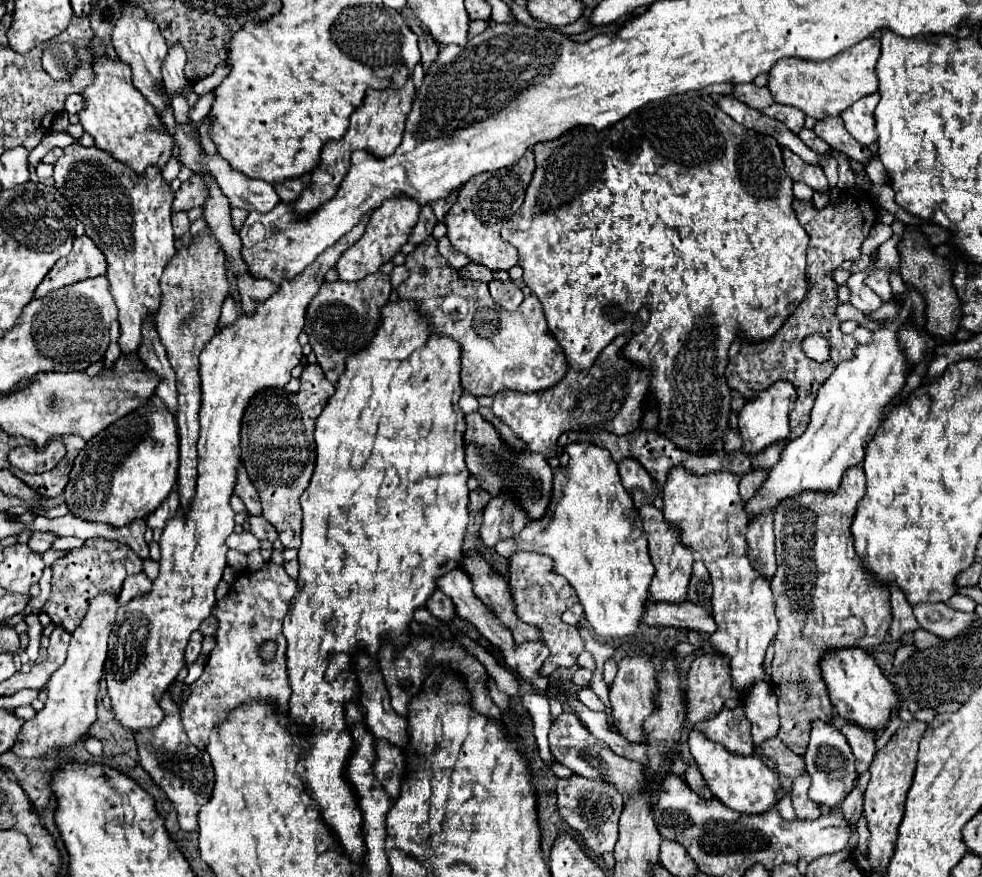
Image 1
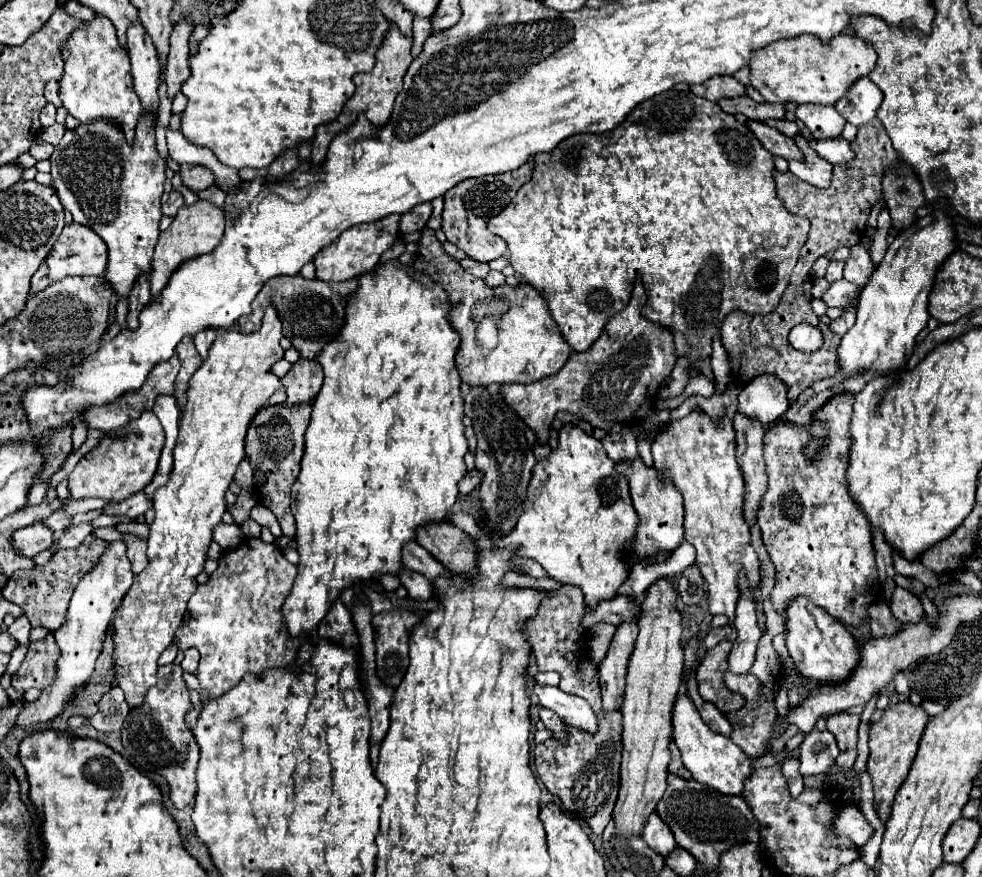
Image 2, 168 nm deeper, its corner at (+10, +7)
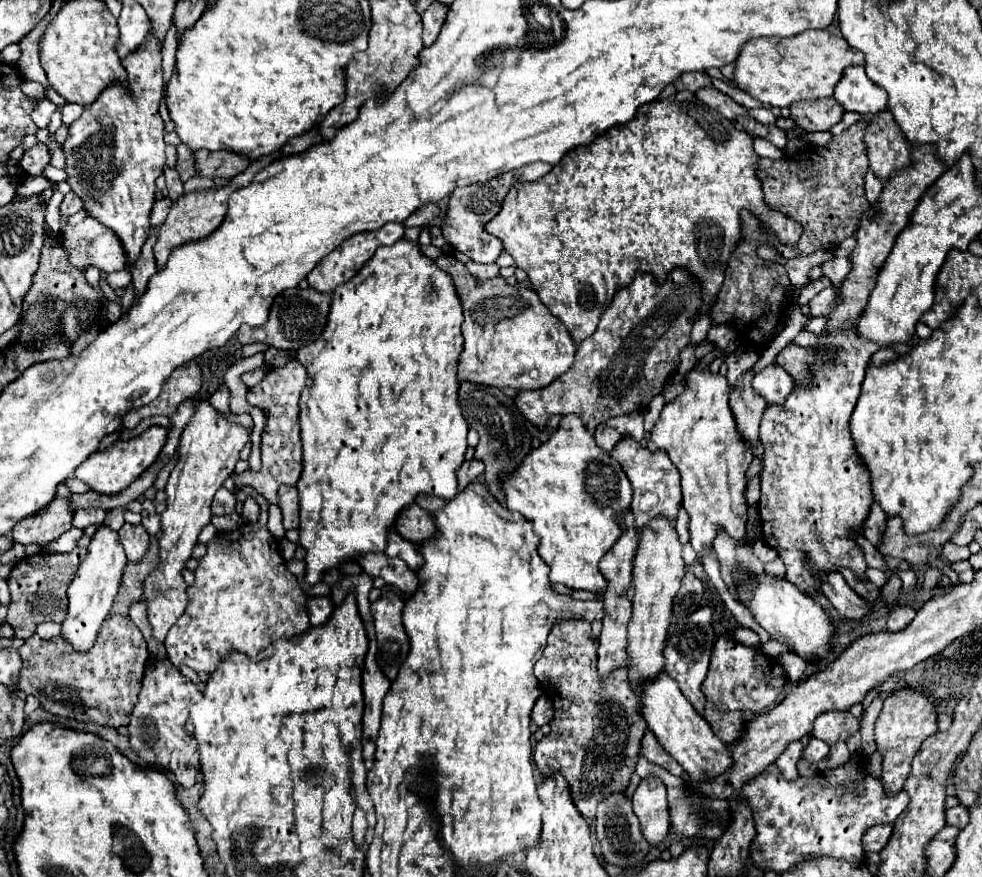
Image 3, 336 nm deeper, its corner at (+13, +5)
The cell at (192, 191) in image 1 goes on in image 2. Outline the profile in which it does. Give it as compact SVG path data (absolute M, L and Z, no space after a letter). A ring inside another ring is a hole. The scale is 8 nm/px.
M182 164L180 166L180 174L182 174L182 182L194 190L194 192L200 192L200 190L206 190L208 186L214 184L214 174L204 168L204 166L192 166L192 164Z

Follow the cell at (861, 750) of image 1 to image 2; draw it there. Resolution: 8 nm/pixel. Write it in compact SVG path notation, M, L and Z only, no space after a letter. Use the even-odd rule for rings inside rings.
M846 712L834 714L826 720L826 730L834 734L840 750L856 748L858 726L860 726L860 716L852 716L852 714L846 714Z

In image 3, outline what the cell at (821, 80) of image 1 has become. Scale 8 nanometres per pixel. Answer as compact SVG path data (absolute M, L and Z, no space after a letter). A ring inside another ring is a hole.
M807 30L791 38L757 38L747 42L741 48L741 54L735 62L735 84L751 94L755 100L763 102L765 106L777 106L777 108L787 108L793 102L799 100L815 100L815 98L825 98L833 96L837 82L843 76L843 70L849 66L863 66L865 64L865 54L859 50L853 50L843 38L829 34L827 30Z

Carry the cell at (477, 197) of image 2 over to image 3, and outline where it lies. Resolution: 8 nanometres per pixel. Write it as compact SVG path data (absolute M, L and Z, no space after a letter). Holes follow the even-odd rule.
M533 162L529 166L523 166L521 170L511 170L509 174L501 174L497 178L491 178L489 182L481 184L481 186L465 186L465 188L457 188L451 198L449 198L449 208L447 208L447 222L443 218L441 230L445 240L459 252L463 252L469 260L479 262L479 264L491 264L497 260L497 256L503 252L503 244L485 232L485 224L501 210L503 198L507 196L509 188L517 182L533 182L543 178L553 166L545 164L545 162Z

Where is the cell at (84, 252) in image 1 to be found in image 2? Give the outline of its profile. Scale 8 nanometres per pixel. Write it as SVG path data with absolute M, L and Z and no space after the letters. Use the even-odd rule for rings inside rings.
M68 224L48 254L48 278L66 276L102 276L108 266L108 248L104 240L88 226Z

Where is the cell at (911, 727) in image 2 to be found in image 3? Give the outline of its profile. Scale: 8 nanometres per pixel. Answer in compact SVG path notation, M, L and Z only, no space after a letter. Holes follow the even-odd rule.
M897 690L883 702L883 710L875 722L875 744L881 752L881 782L889 796L901 792L905 778L911 770L911 760L917 754L921 742L937 732L937 712L935 706L921 694L911 690Z

